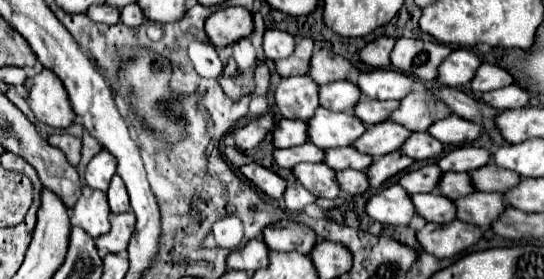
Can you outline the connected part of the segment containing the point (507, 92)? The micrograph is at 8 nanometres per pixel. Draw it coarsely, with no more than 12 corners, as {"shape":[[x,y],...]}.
{"shape":[[518,85],[482,93],[496,109],[528,105],[528,93]]}

